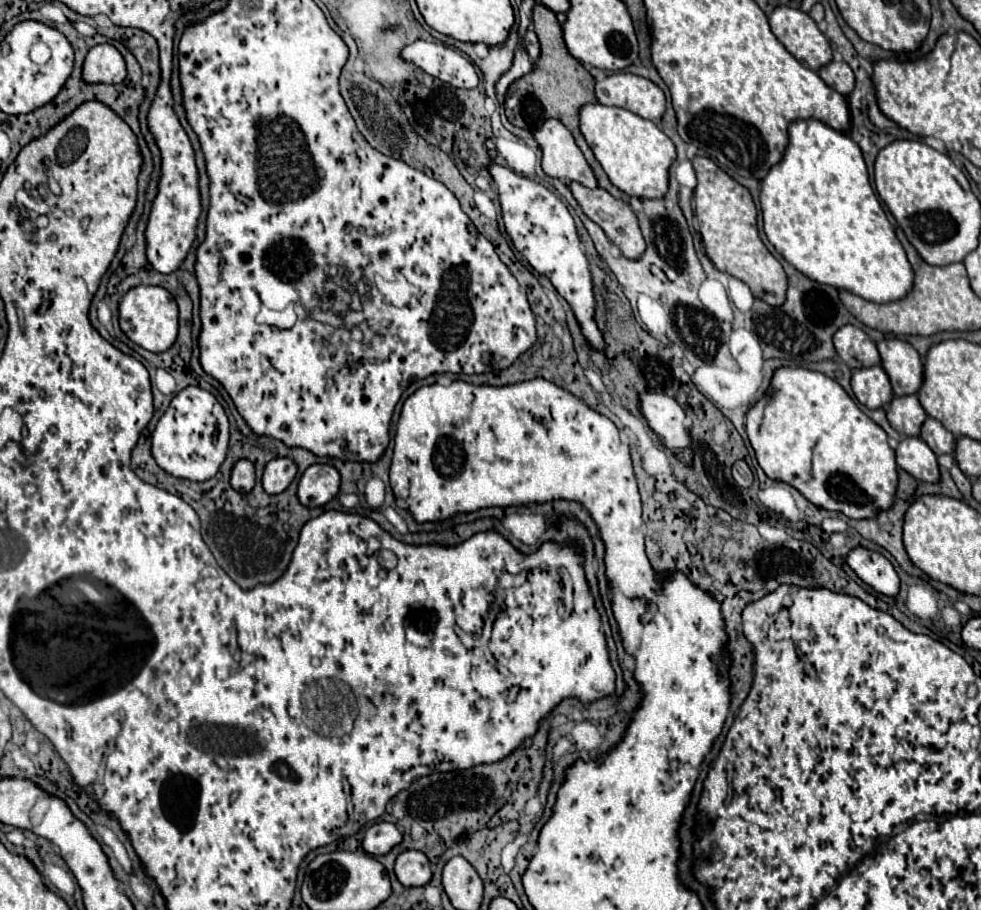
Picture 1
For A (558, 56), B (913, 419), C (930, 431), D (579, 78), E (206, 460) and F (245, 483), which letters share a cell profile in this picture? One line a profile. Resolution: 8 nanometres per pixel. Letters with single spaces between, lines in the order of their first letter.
A D
B
C
E
F

